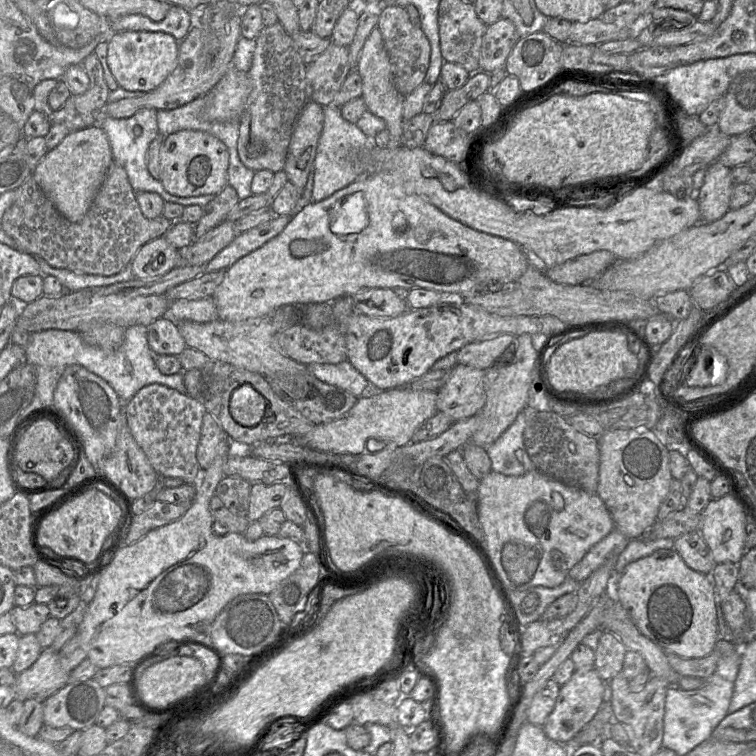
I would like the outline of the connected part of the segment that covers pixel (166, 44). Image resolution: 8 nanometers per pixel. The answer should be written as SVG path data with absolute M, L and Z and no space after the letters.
M124 30L110 35L106 61L121 88L149 92L162 84L176 68L178 47L179 41L165 32Z

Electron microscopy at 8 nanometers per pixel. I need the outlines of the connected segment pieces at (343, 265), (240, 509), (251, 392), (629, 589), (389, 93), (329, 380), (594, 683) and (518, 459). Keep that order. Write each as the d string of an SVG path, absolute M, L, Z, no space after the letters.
M375 171L374 173L365 173L362 177L322 201L311 201L306 204L298 213L292 216L290 222L280 234L226 269L223 281L215 290L212 298L216 305L218 319L243 321L265 316L283 305L305 306L313 303L328 303L338 298L352 297L354 294L368 289L402 287L411 290L424 288L447 293L450 297L471 297L475 295L476 287L485 282L514 283L524 274L530 264L527 252L513 241L463 225L422 197L407 193L402 185L401 174L398 172Z
M224 476L215 489L224 506L234 515L246 517L251 483L238 476Z
M242 384L231 394L229 411L238 424L255 427L264 418L266 399L250 384Z
M674 549L657 550L628 564L613 590L639 631L665 653L697 659L713 651L719 639L716 588L709 575L689 568Z
M378 27L371 31L365 41L355 69L362 78L362 98L367 110L386 123L390 135L387 148L403 146L403 103L406 96L402 96L394 86L392 67Z
M348 360L338 364L307 365L316 378L329 385L341 388L356 398L368 398L383 392L363 376Z
M595 669L576 670L571 678L560 686L553 711L547 717L543 730L548 738L567 744L593 719L603 700L605 681Z
M521 411L514 422L486 450L491 460L492 471L507 476L521 476L536 470L525 450L523 432L526 416Z

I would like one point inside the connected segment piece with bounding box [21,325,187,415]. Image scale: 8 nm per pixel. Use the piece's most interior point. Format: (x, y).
(132, 366)

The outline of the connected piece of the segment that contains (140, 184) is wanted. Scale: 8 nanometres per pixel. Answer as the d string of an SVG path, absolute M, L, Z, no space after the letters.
M141 108L128 118L105 117L99 125L107 134L110 142L113 159L126 171L128 181L136 193L154 192L157 193L165 202L177 203L180 205L198 205L204 207L215 195L202 195L194 197L180 197L168 193L159 180L154 179L148 171L146 164L146 154L150 143L159 134L156 110Z

